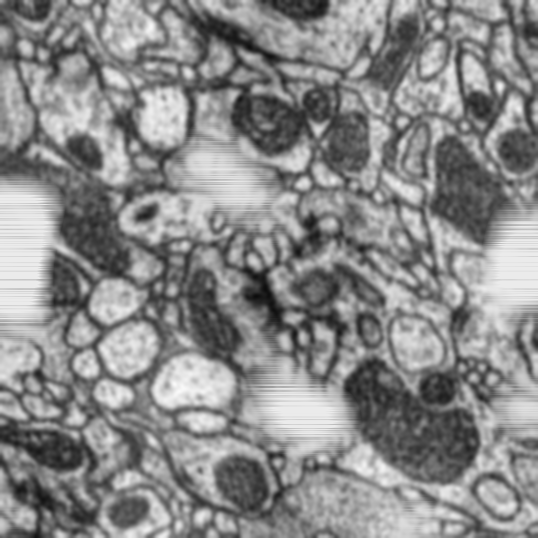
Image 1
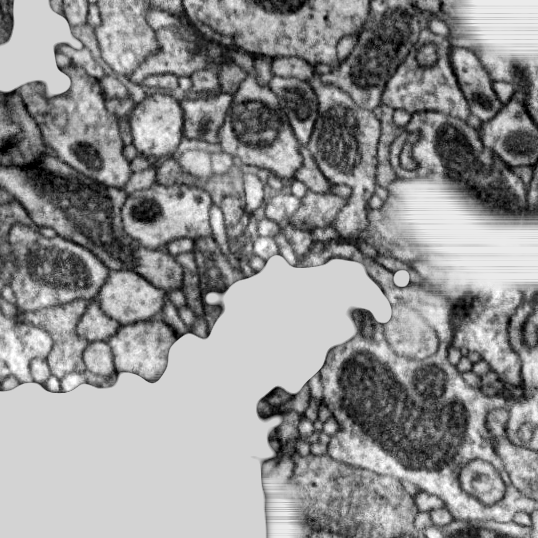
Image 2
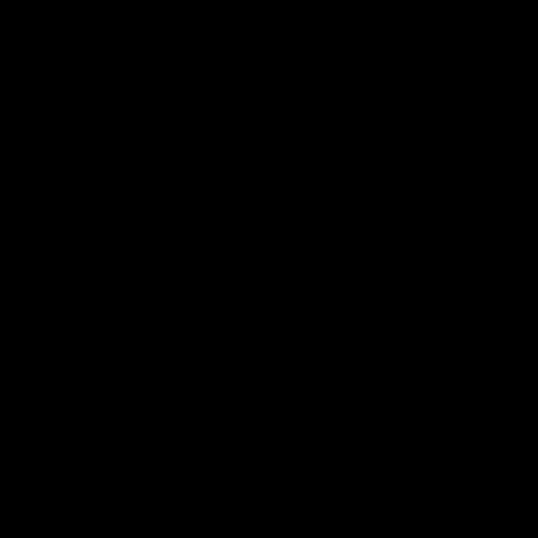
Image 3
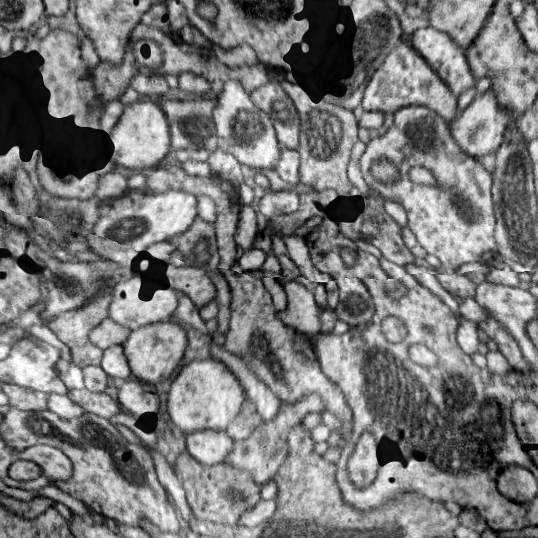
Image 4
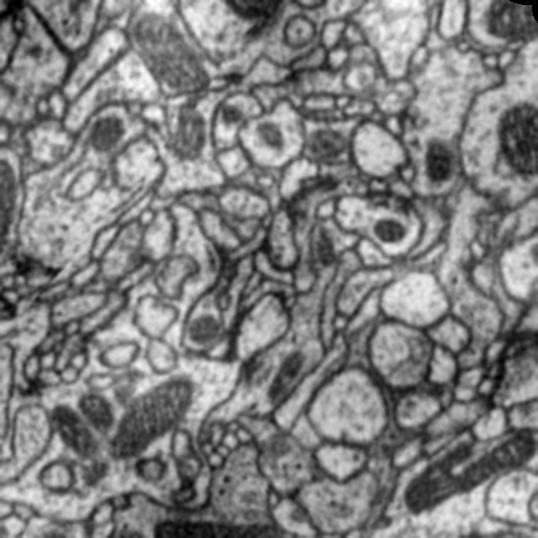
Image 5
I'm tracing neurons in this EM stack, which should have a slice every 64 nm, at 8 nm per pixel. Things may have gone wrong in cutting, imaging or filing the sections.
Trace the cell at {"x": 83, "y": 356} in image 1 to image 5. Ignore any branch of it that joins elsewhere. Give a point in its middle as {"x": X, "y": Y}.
{"x": 442, "y": 367}

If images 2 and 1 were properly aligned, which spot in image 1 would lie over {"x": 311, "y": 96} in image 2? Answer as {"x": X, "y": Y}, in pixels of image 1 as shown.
{"x": 328, "y": 99}

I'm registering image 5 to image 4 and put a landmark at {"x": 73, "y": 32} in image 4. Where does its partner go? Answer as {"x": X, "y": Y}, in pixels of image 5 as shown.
{"x": 433, "y": 54}

